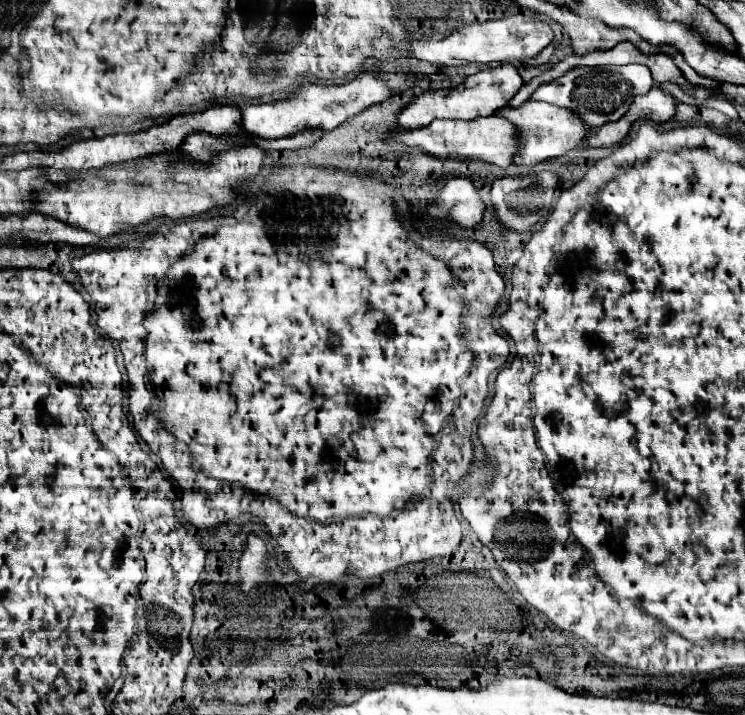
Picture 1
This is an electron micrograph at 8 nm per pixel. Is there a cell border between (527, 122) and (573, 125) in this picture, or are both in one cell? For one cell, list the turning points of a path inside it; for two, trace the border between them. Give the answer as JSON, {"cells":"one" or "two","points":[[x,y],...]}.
{"cells":"one","points":[[551,123]]}

